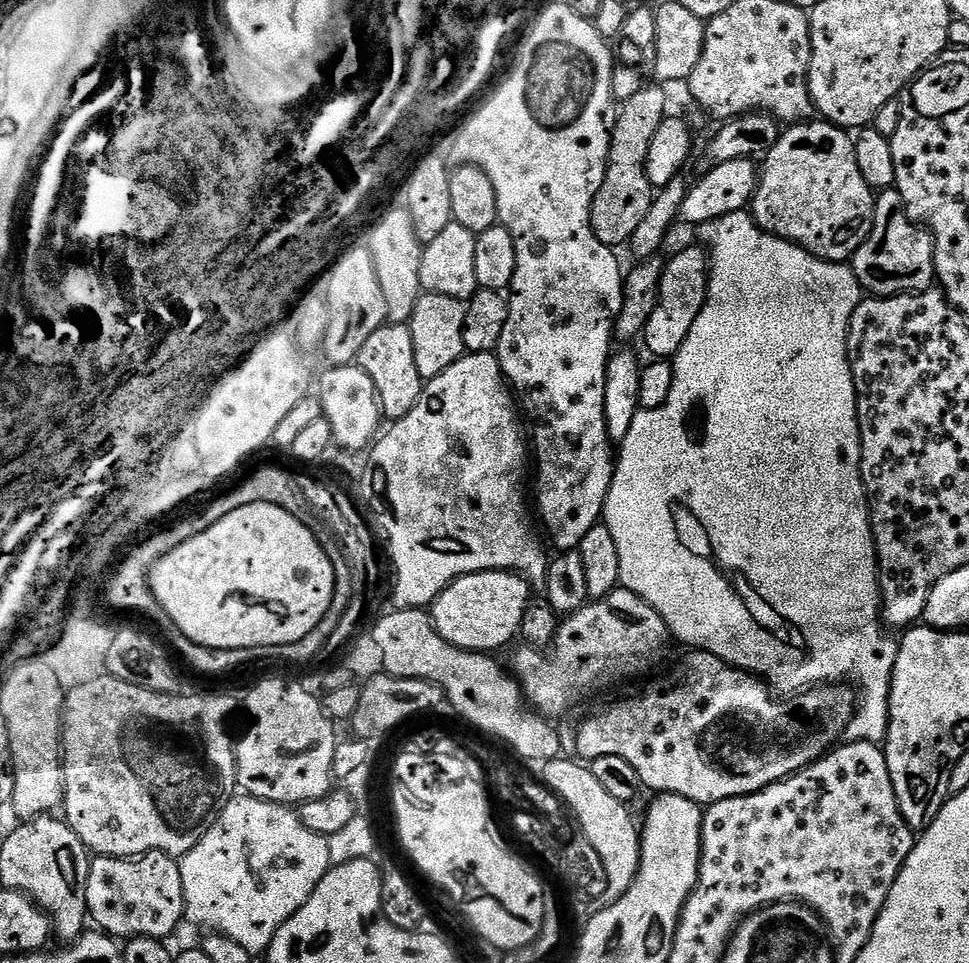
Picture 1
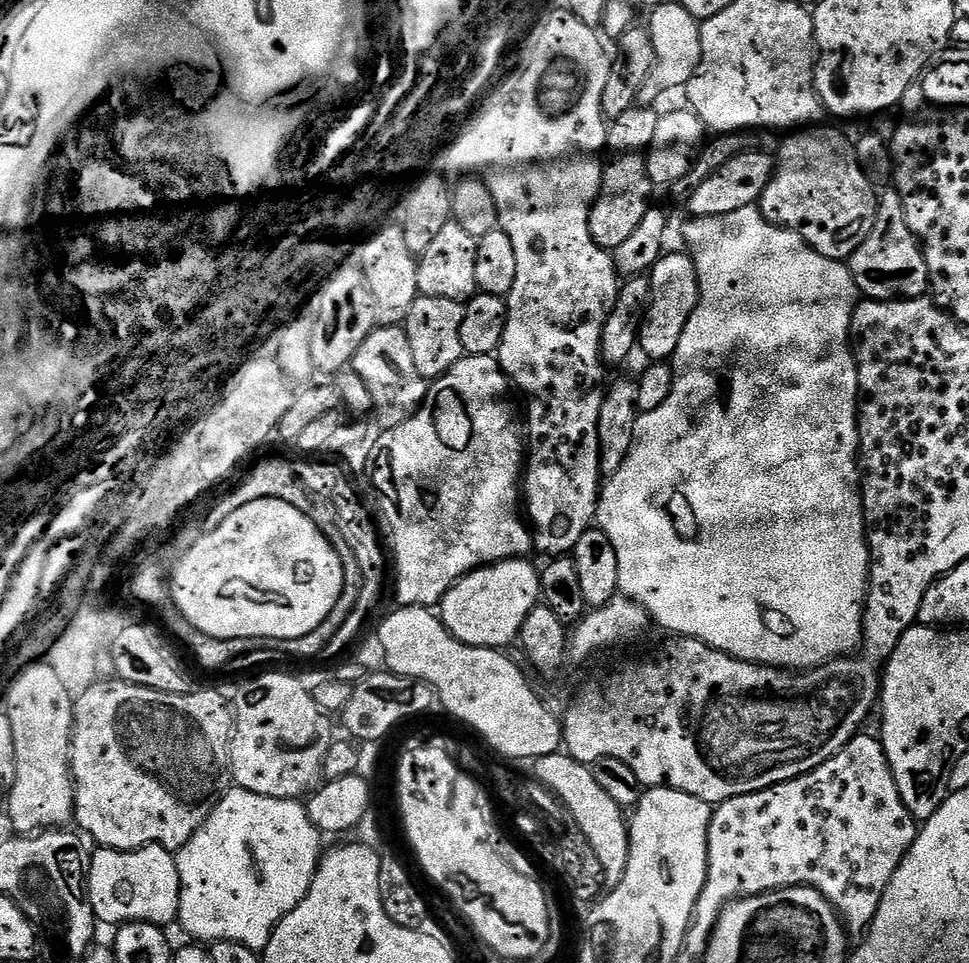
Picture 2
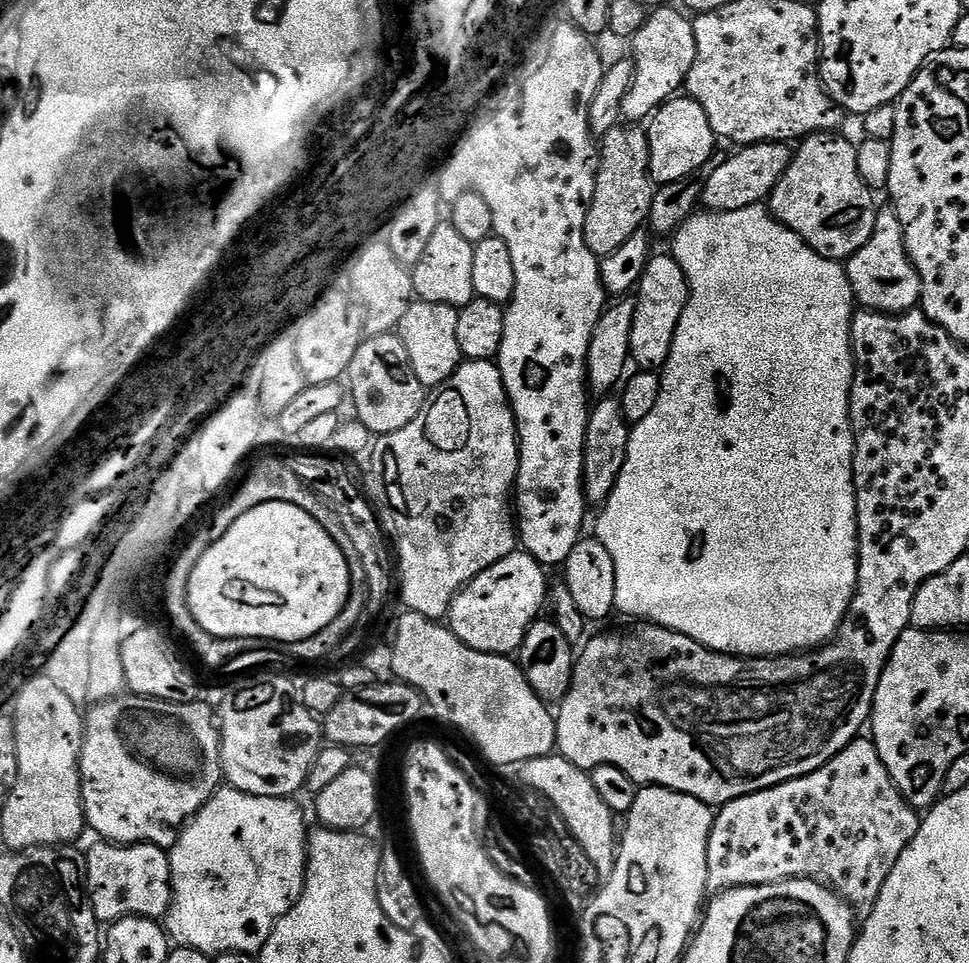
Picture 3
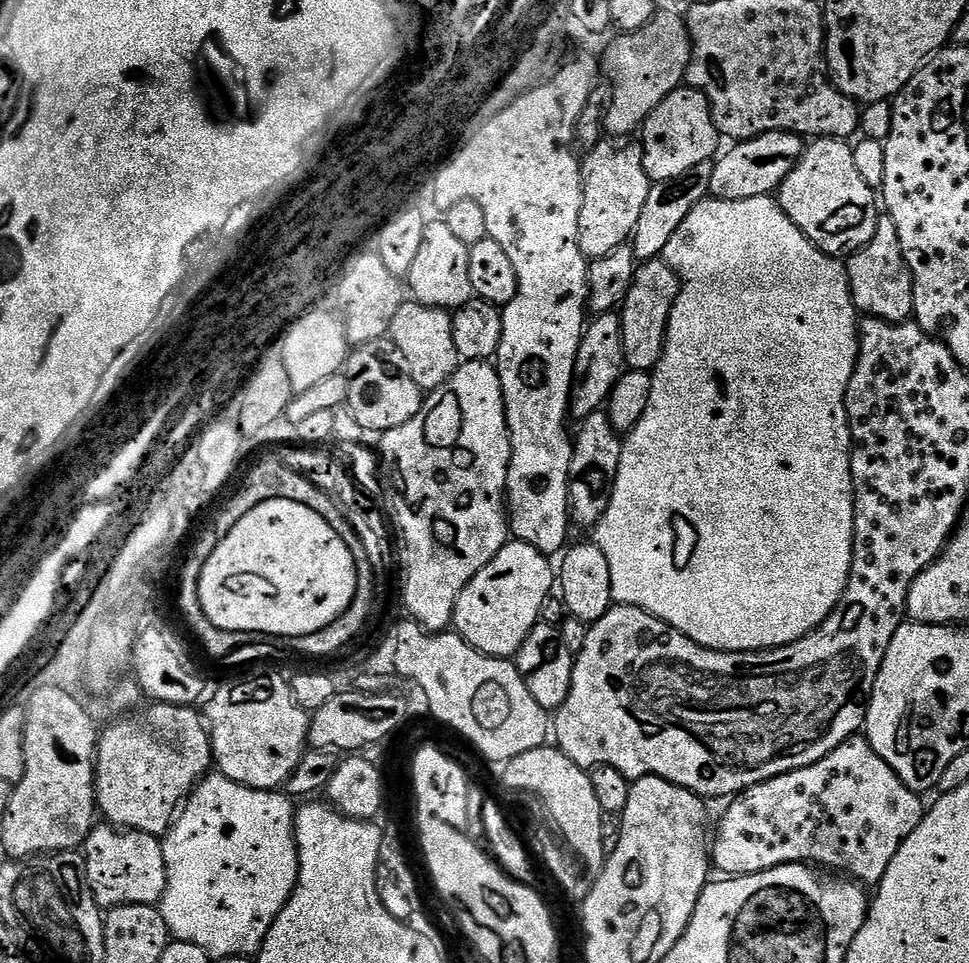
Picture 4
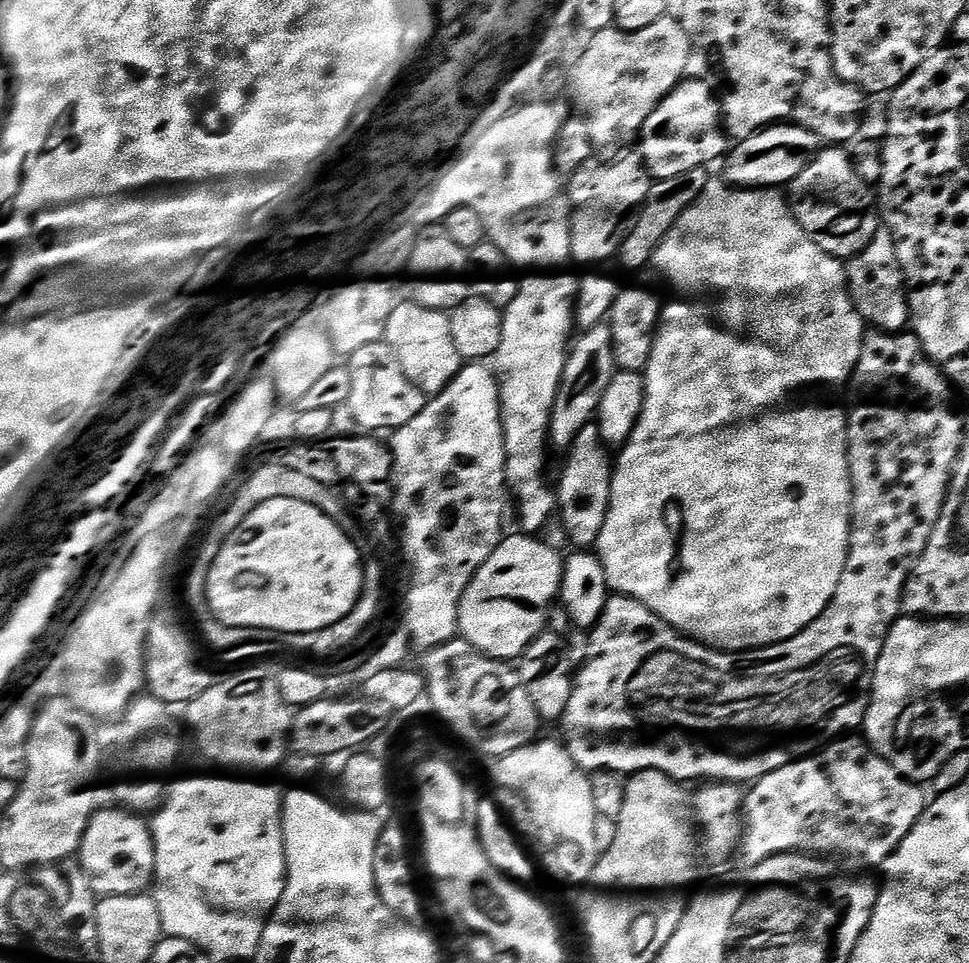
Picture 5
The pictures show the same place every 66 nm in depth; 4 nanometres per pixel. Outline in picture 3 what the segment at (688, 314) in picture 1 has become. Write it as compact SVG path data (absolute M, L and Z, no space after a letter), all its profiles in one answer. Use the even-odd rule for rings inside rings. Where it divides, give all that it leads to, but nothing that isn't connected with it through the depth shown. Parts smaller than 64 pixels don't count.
M671 254L653 255L635 289L634 299L634 326L630 326L631 363L640 370L663 369L678 330L678 318L682 318L688 301L688 279Z

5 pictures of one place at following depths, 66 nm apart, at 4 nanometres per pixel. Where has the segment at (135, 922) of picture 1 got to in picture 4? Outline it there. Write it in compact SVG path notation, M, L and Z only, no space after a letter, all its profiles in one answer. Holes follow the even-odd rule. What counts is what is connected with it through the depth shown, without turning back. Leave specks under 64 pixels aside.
M107 822L93 827L82 845L84 879L101 910L139 904L159 905L166 890L166 862L161 837L117 828Z

